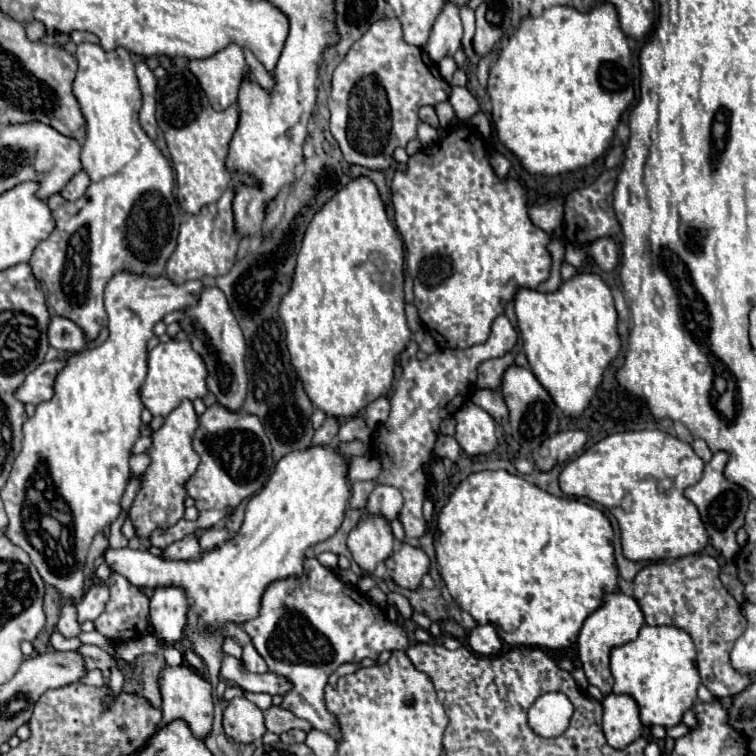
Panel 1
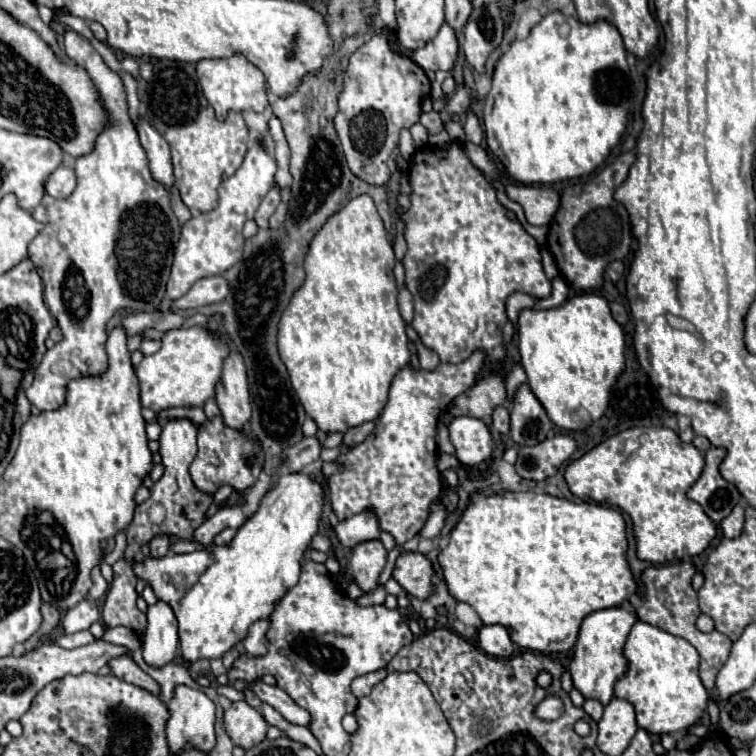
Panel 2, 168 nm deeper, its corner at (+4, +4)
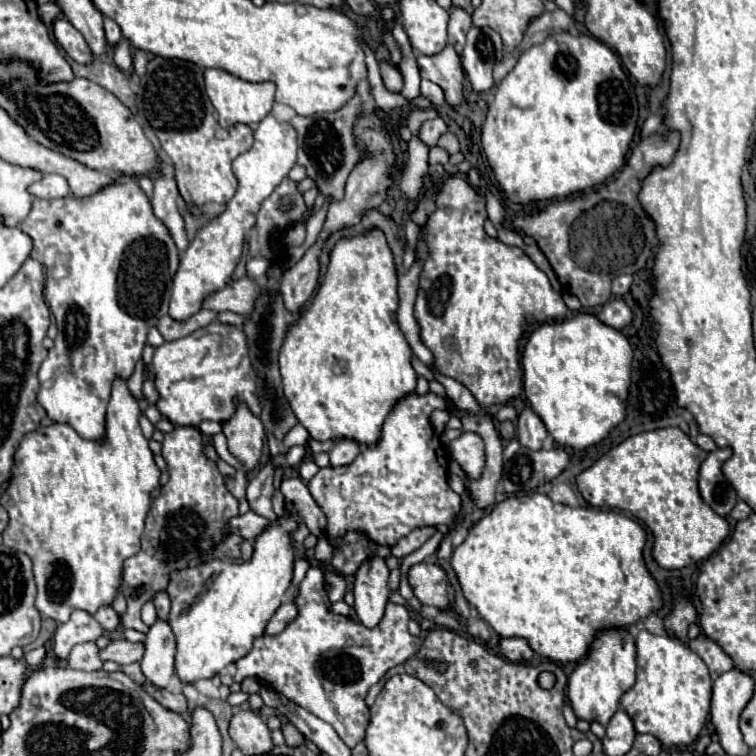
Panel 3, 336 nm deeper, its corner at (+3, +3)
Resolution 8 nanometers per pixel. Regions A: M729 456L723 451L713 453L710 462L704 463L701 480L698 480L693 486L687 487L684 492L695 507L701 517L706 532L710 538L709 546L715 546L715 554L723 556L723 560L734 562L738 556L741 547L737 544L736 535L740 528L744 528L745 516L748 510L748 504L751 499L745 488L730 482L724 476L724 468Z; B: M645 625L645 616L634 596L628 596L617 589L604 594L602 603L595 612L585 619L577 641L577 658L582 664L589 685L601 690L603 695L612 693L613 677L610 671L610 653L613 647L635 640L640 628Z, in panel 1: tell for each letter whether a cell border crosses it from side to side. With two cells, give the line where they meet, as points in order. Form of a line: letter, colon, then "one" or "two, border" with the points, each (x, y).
A: one
B: one

